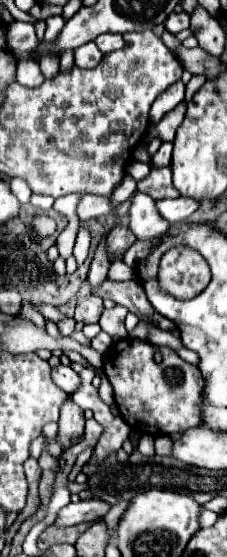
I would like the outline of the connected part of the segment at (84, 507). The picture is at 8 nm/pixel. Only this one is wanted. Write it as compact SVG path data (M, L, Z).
M98 499L68 503L66 507L62 507L56 513L56 519L52 525L70 527L70 525L80 525L80 523L92 523L92 521L104 517L108 509L110 509L110 505L104 501L98 501Z

